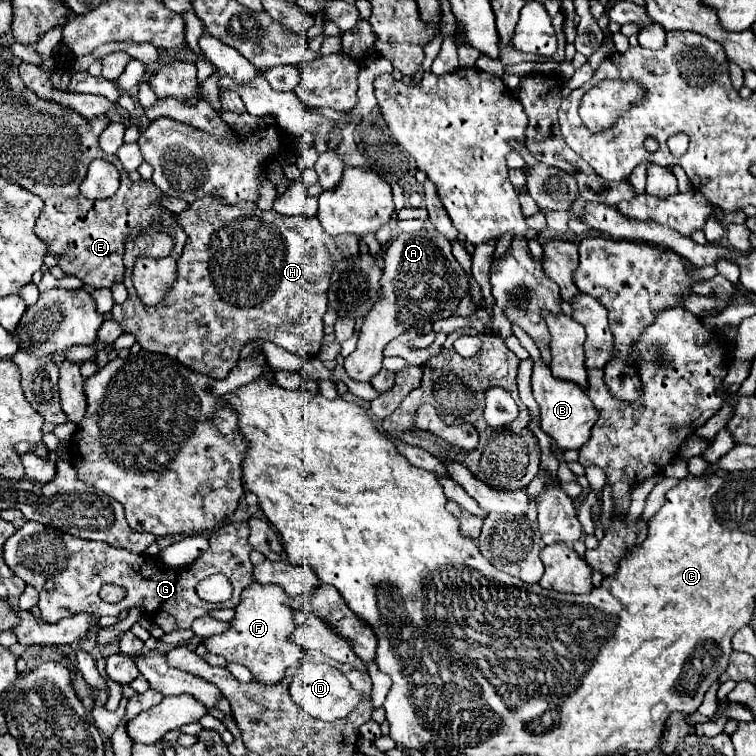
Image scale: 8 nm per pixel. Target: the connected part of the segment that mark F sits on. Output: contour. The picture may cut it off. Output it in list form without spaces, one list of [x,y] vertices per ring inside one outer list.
[[[251,583],[241,593],[241,603],[237,605],[237,615],[231,621],[233,627],[221,635],[207,637],[205,647],[225,657],[227,661],[245,665],[257,681],[263,683],[279,683],[285,675],[287,667],[293,667],[301,659],[301,647],[293,645],[287,635],[295,629],[293,609],[289,605],[289,597],[279,585],[261,585]]]

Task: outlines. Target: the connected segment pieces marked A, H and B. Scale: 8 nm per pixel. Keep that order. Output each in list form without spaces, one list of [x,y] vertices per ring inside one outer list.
[[[429,221],[421,231],[397,235],[387,245],[383,263],[383,275],[379,279],[379,301],[375,301],[371,311],[367,311],[357,349],[345,359],[347,375],[355,381],[369,381],[381,371],[383,347],[407,331],[409,325],[411,329],[423,329],[431,321],[451,317],[469,289],[465,271],[451,253],[449,239]]]
[[[215,195],[197,199],[183,213],[179,213],[177,219],[187,233],[187,241],[179,257],[179,277],[161,305],[145,307],[139,301],[132,281],[138,257],[131,257],[131,251],[125,251],[123,283],[129,291],[129,297],[125,303],[113,305],[113,319],[121,323],[125,333],[135,335],[137,343],[145,351],[169,355],[187,369],[213,379],[225,379],[237,365],[243,345],[257,339],[271,341],[285,351],[299,355],[305,363],[319,355],[331,271],[335,263],[359,253],[359,239],[355,239],[355,235],[333,237],[323,231],[317,219],[307,219],[303,215],[283,217],[275,211],[261,211],[255,203],[223,205],[219,199],[215,199]]]
[[[543,359],[535,361],[535,365],[533,365],[531,383],[533,383],[533,397],[541,407],[541,429],[549,437],[553,437],[563,451],[565,449],[581,449],[581,445],[589,439],[591,427],[595,425],[597,415],[599,415],[597,413],[599,409],[591,403],[585,389],[579,387],[577,383],[571,383],[565,379],[563,381],[555,379],[549,371],[549,365]]]

